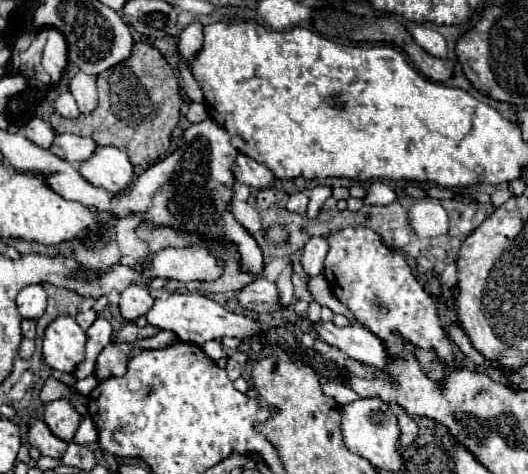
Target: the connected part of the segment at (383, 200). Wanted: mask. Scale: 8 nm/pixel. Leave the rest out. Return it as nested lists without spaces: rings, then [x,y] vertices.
[[[375,181],[367,189],[367,197],[365,197],[367,205],[391,205],[395,201],[397,201],[395,191],[391,191],[389,185],[385,185],[383,181]]]

